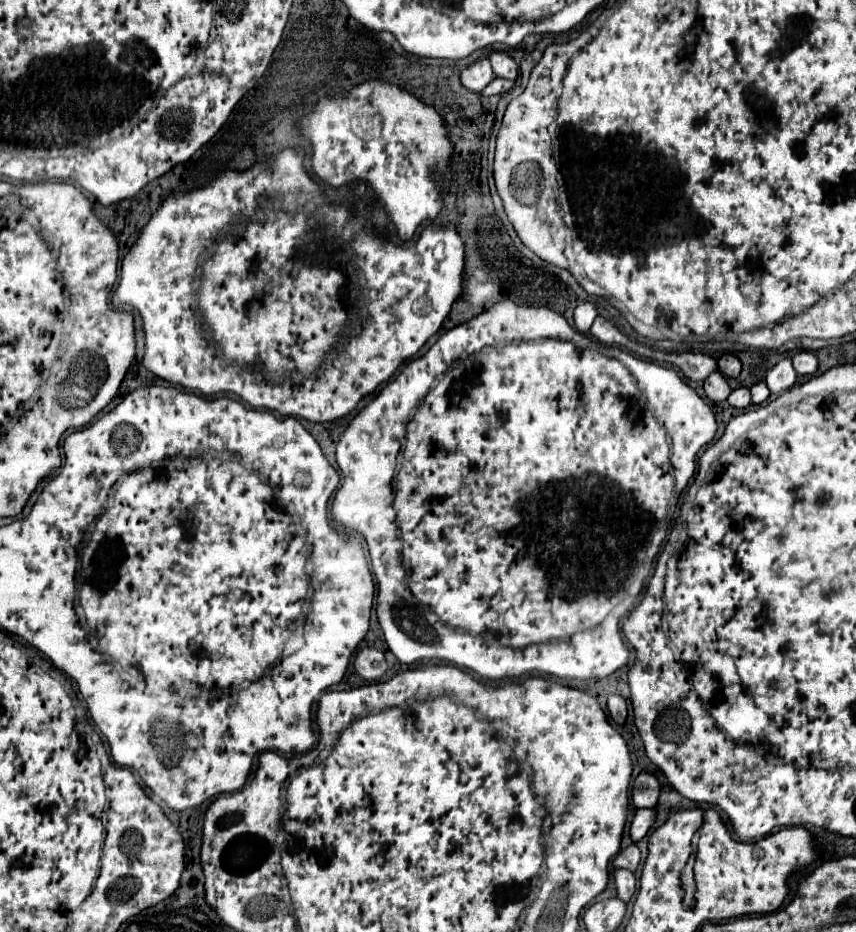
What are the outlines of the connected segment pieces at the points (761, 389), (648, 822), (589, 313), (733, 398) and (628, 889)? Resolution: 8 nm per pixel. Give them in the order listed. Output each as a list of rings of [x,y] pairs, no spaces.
[[[760,381],[760,383],[756,383],[752,387],[752,403],[762,405],[766,399],[770,399],[770,389],[768,389],[768,385],[764,381]]]
[[[638,809],[634,815],[634,821],[630,825],[630,837],[634,843],[638,843],[646,833],[652,829],[656,821],[656,811],[654,809]]]
[[[582,303],[574,309],[574,325],[580,333],[588,333],[588,329],[592,327],[594,319],[596,319],[596,307],[592,303]]]
[[[746,387],[734,389],[734,391],[730,393],[730,397],[728,397],[728,403],[730,403],[732,407],[746,409],[746,407],[750,405],[750,389],[746,389]]]
[[[616,869],[614,873],[614,879],[616,879],[616,889],[618,889],[618,897],[628,903],[630,897],[634,895],[636,891],[636,877],[632,871],[626,871],[626,869]]]

